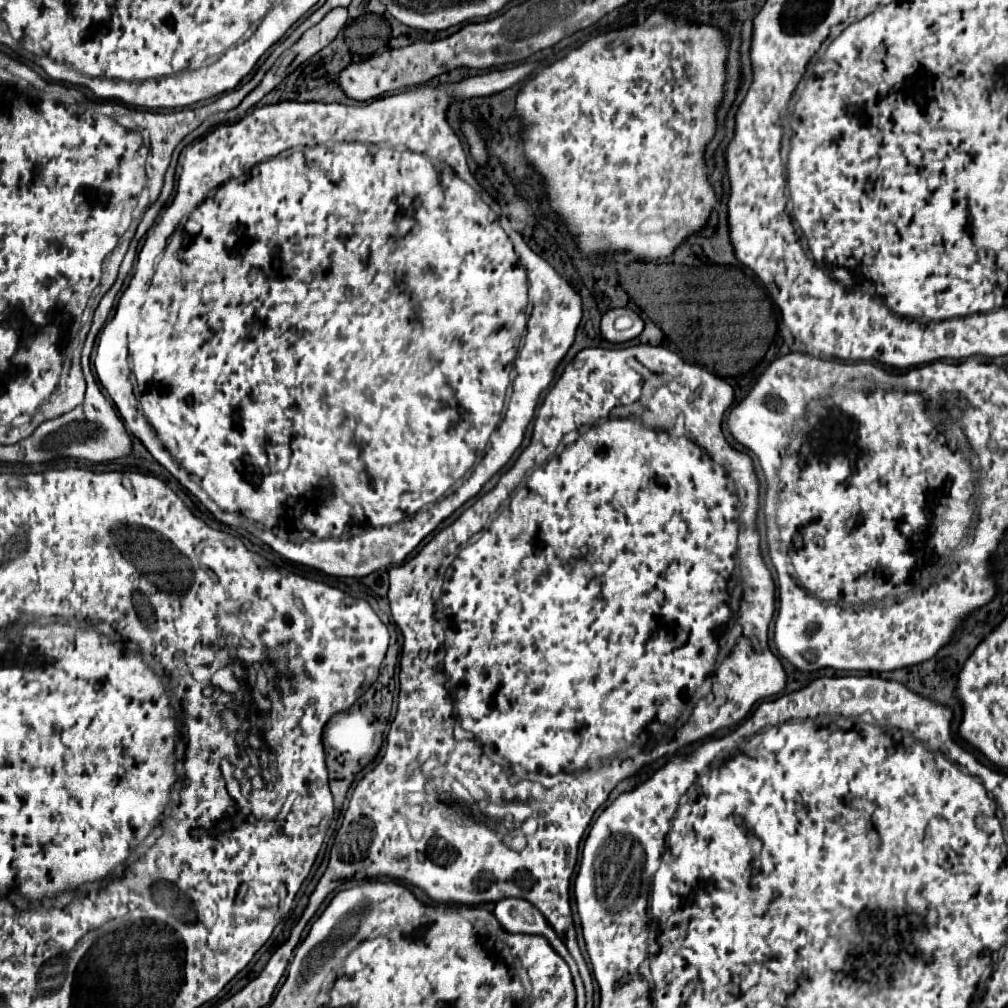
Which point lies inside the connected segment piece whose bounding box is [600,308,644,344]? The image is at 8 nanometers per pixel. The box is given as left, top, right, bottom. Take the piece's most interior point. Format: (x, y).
(609, 332)

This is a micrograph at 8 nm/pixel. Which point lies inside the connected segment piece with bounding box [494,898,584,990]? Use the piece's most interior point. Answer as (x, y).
(511, 912)

